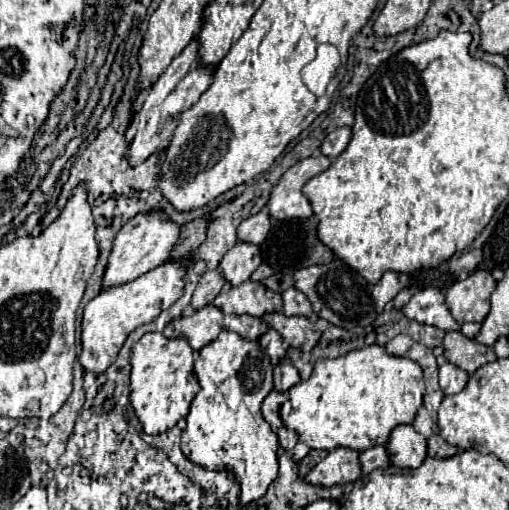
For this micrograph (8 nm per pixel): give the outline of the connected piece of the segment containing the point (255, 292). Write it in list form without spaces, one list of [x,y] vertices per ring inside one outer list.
[[[243,282],[237,288],[223,290],[213,302],[223,314],[263,316],[267,312],[281,312],[283,300],[279,292],[267,290],[261,282]]]

